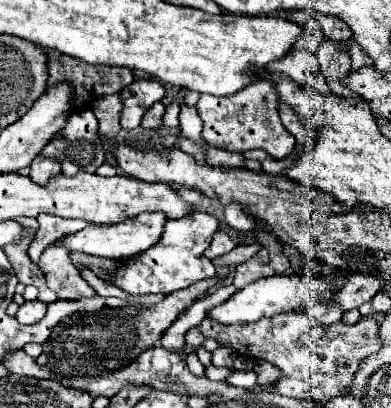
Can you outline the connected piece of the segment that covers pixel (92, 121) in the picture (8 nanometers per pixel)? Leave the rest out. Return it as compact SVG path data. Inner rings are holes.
M91 109L75 111L67 127L43 149L43 155L57 157L65 165L65 175L95 173L105 161L105 149L97 129L99 121Z

